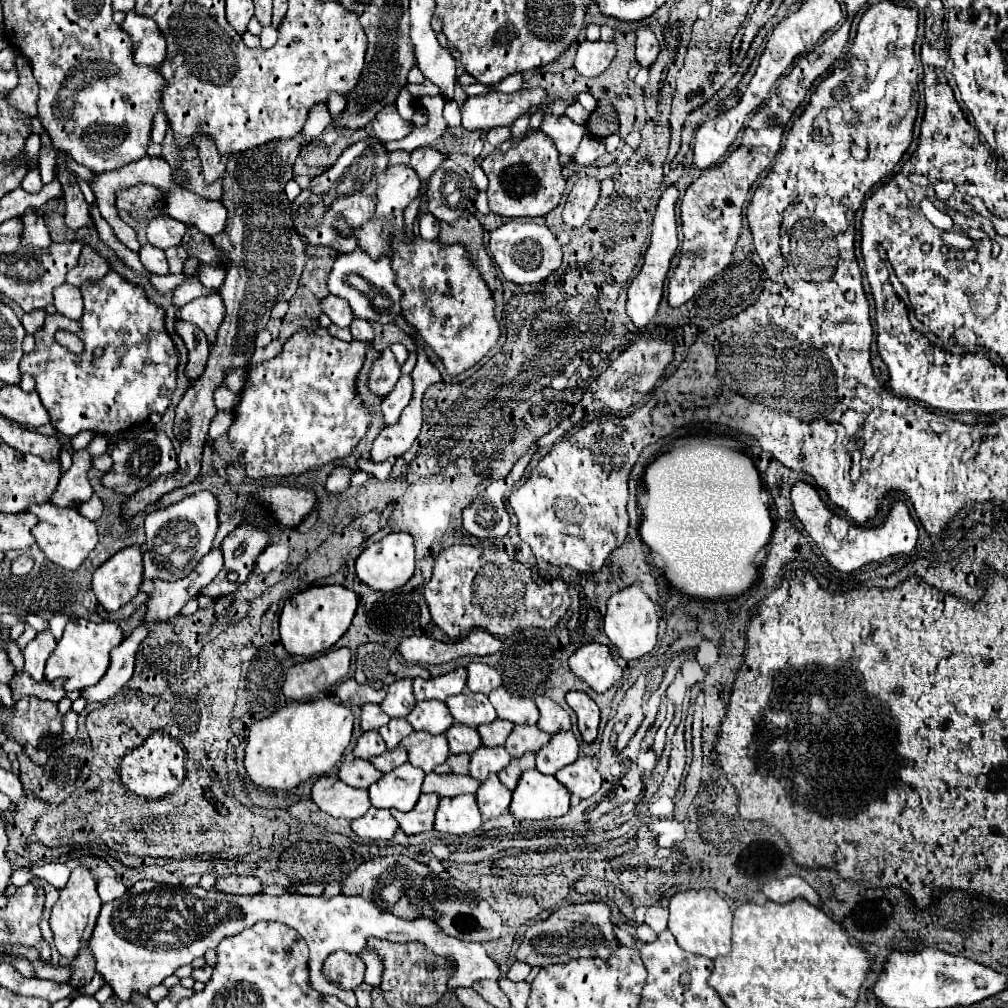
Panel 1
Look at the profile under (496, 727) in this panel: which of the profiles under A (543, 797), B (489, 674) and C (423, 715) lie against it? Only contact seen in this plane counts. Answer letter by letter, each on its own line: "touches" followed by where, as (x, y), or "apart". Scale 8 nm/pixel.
A: apart
B: apart
C: apart

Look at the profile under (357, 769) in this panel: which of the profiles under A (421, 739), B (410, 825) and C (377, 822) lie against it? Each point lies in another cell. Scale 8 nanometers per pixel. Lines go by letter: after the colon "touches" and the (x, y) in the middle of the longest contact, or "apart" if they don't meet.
A: apart
B: apart
C: apart

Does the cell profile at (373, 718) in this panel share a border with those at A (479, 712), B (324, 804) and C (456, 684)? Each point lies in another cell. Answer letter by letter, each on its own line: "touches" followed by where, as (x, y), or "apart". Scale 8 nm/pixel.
A: apart
B: apart
C: apart

